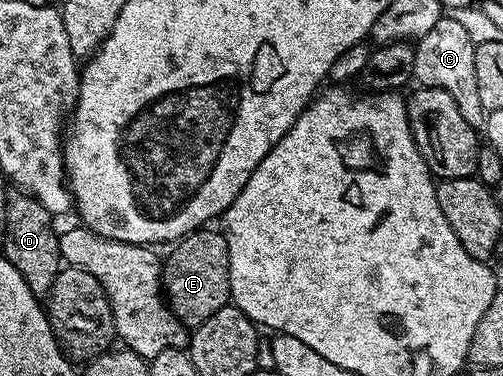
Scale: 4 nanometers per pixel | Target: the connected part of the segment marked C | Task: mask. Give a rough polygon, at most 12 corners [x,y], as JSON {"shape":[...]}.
{"shape":[[443,16],[414,46],[420,86],[442,88],[466,124],[486,121],[478,42]]}

